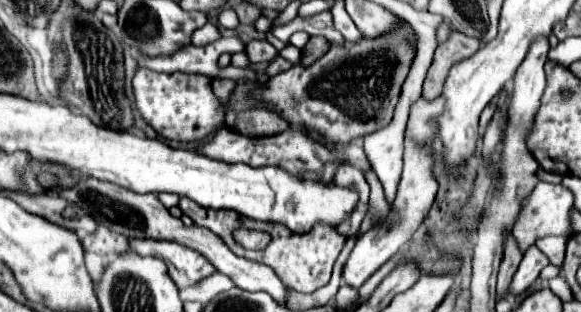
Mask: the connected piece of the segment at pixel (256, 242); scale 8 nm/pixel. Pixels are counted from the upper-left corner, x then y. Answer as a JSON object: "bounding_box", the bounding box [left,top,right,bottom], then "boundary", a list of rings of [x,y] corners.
{"bounding_box":[235,229,271,249],"boundary":[[[251,229],[235,231],[235,241],[245,249],[263,249],[265,245],[269,245],[269,237],[271,235],[263,231],[251,231]]]}

